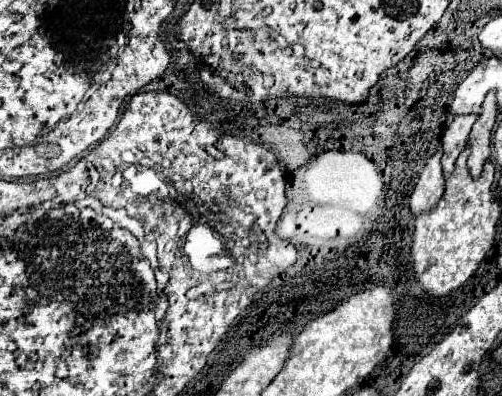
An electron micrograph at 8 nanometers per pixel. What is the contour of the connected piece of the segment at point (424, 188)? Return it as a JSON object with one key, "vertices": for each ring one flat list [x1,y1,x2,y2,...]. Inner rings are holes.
{"vertices":[[437,151,433,157,429,157,423,173,419,175,419,183,409,201,413,215,419,215,421,211,435,207,435,203,441,199,441,195,445,191,441,155,443,155,443,151]]}

